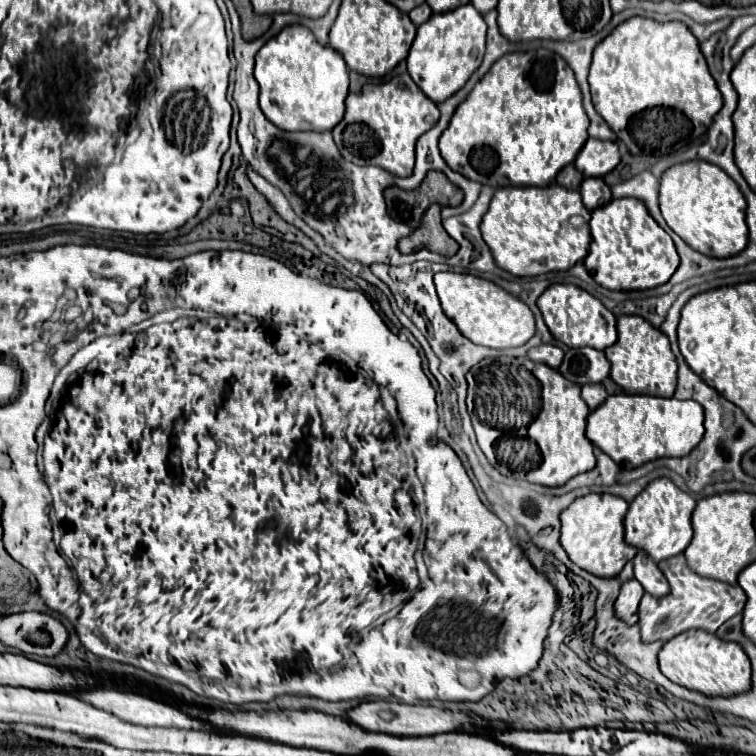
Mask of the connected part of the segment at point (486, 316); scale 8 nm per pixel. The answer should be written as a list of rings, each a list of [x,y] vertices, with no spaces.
[[[438,272],[434,274],[434,284],[444,314],[474,344],[488,348],[514,348],[526,344],[536,332],[534,314],[530,312],[530,308],[526,308],[526,304],[518,296],[506,292],[502,286],[490,280],[470,274]]]

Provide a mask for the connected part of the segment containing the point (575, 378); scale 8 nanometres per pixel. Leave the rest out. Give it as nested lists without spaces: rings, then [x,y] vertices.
[[[584,346],[570,348],[560,364],[560,374],[568,380],[584,386],[590,382],[602,382],[610,376],[610,362],[606,360],[602,350]]]

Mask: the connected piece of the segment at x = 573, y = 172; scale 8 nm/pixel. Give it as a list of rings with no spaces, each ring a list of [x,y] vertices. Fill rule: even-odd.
[[[568,164],[568,166],[564,166],[564,168],[558,172],[556,182],[558,182],[560,186],[564,186],[564,188],[578,190],[578,186],[580,186],[580,182],[582,182],[582,174],[574,168],[574,164]]]

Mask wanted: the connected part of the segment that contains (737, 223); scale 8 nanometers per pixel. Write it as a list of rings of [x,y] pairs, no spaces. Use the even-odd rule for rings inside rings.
[[[692,160],[670,166],[660,178],[658,202],[666,224],[688,246],[706,256],[728,258],[742,252],[748,244],[746,200],[734,180],[710,162]]]

